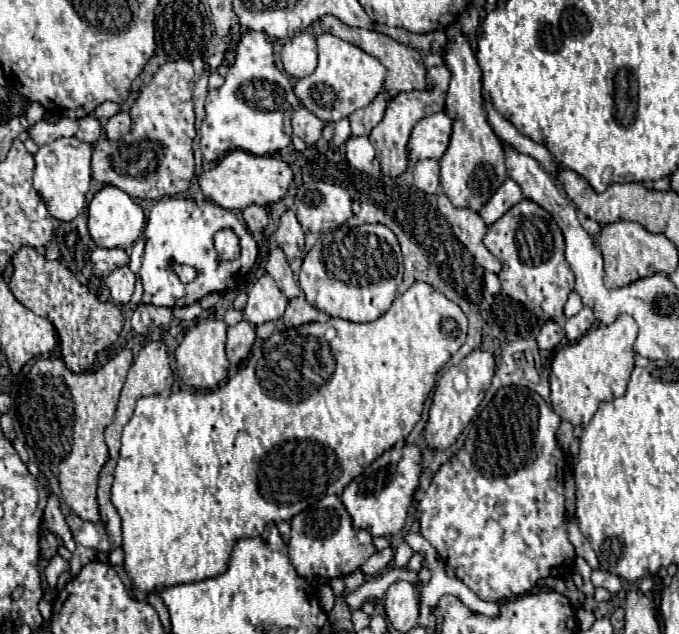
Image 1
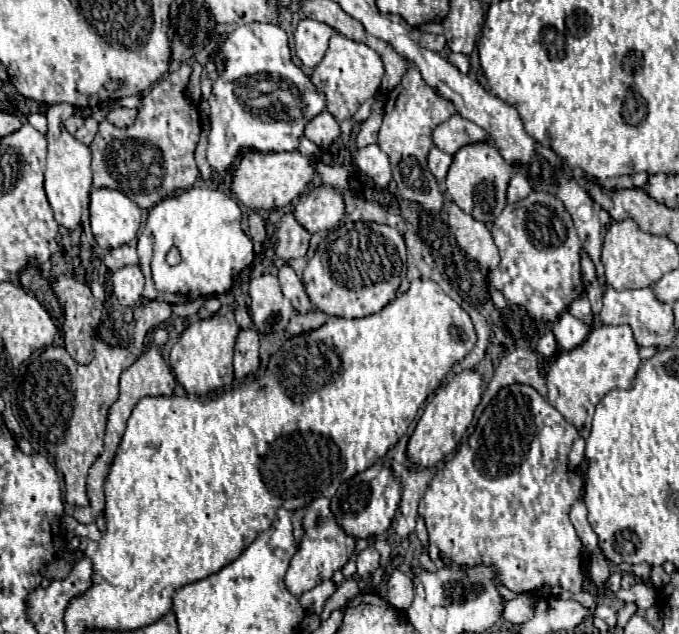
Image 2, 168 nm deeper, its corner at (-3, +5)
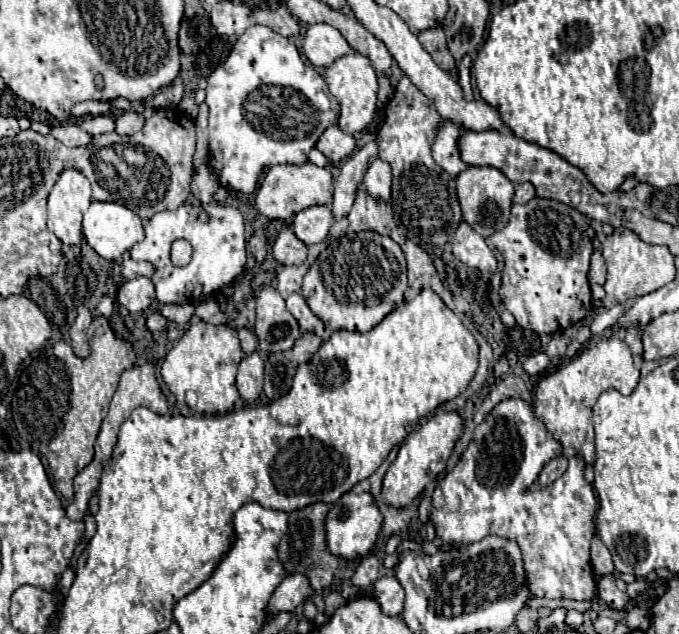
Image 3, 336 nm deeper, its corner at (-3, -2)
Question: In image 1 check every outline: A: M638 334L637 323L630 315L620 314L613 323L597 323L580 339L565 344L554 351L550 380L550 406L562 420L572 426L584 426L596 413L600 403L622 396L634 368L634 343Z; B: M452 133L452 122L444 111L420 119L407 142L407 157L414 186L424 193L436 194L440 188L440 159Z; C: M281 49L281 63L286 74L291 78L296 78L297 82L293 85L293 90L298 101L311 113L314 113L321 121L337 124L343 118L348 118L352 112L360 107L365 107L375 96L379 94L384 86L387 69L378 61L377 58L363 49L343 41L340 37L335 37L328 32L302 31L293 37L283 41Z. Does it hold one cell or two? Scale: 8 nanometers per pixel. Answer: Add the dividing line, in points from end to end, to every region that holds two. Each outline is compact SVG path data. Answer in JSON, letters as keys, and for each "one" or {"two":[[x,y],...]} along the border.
{"A":"one","B":{"two":[[439,160],[424,158],[418,160],[411,167]]},"C":{"two":[[316,33],[316,66],[309,74],[297,80]]}}

